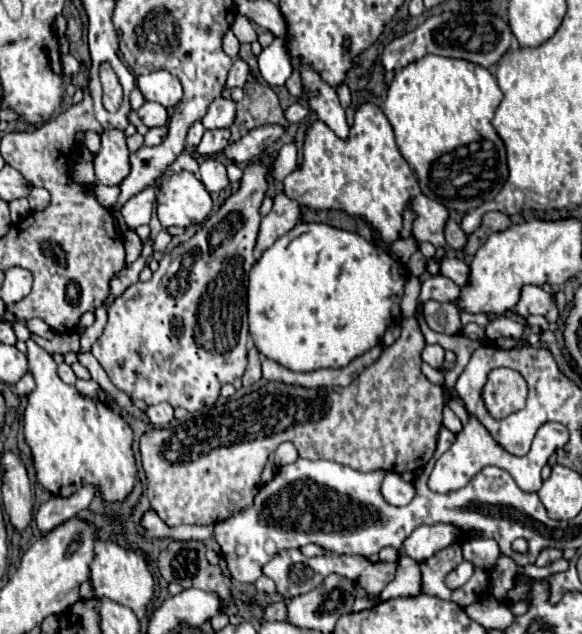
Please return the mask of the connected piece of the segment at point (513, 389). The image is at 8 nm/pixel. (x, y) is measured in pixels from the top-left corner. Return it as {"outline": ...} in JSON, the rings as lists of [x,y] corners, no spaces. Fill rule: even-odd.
{"outline":[[[493,368],[487,376],[481,398],[485,400],[487,412],[495,420],[501,420],[525,406],[527,382],[517,370]]]}

